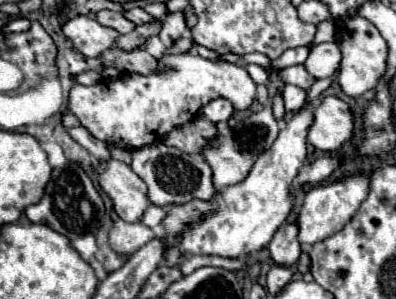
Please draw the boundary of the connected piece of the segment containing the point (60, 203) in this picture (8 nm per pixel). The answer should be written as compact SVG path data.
M66 163L64 167L54 169L54 175L46 185L44 197L40 199L40 203L28 205L24 209L24 215L32 223L44 223L54 231L58 231L60 235L68 239L76 239L78 235L90 233L90 229L92 233L98 231L98 221L102 221L102 215L104 215L104 203L96 187L92 185L90 177L86 175L86 171L74 163Z

